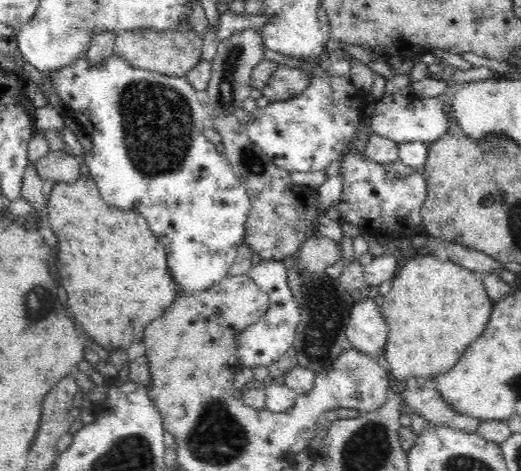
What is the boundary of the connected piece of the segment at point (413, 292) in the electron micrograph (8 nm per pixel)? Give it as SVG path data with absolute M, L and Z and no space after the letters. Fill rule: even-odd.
M433 254L408 260L394 276L391 290L384 295L380 312L389 332L384 348L384 357L389 363L389 373L403 385L408 378L437 376L449 372L459 362L462 354L488 325L493 311L493 300L487 294L481 276L450 260L439 261Z

